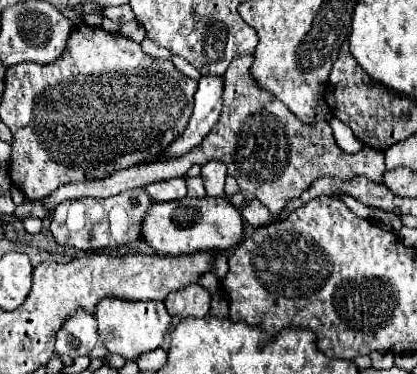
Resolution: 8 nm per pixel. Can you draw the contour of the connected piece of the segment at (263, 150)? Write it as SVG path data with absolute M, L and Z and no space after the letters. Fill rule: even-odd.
M236 56L226 74L224 74L224 94L222 94L222 112L218 122L212 126L212 130L206 134L206 138L192 148L188 154L176 158L176 160L164 160L164 162L152 162L152 164L140 164L132 166L120 172L114 172L102 180L92 182L80 182L80 184L66 184L60 186L52 196L44 200L52 200L52 210L64 202L64 200L76 200L76 198L108 198L116 196L120 192L132 190L132 188L144 188L152 182L186 176L186 170L192 164L206 164L210 160L222 160L228 166L228 174L234 176L244 192L250 192L256 196L272 214L280 214L288 200L300 196L304 190L310 188L314 180L320 176L340 178L340 180L352 180L352 176L366 176L372 182L382 182L382 174L386 172L384 164L384 152L376 148L364 146L358 154L346 154L338 148L336 140L332 138L330 118L326 102L318 106L316 124L300 124L280 100L276 100L272 94L258 88L250 76L254 56ZM236 144L238 144L238 166L236 166Z

